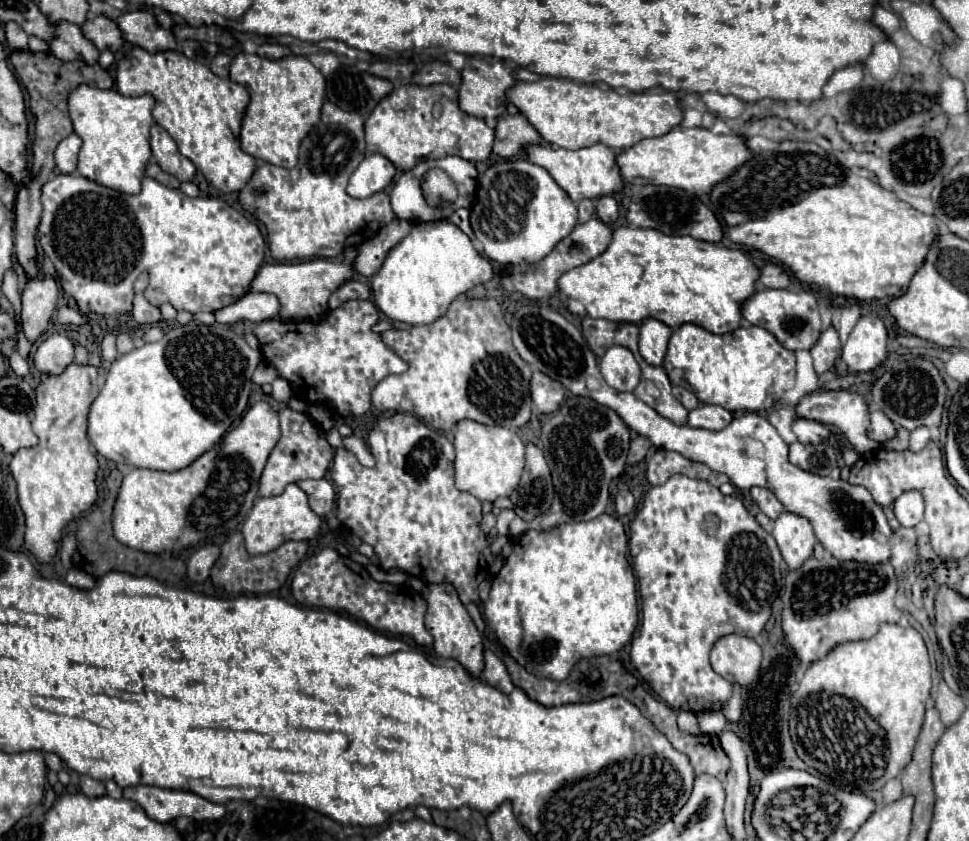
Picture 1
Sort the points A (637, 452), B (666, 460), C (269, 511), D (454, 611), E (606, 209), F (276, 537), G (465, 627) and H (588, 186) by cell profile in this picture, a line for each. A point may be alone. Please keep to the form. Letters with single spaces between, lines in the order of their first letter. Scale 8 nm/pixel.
A
B
C F
D G
E
H

